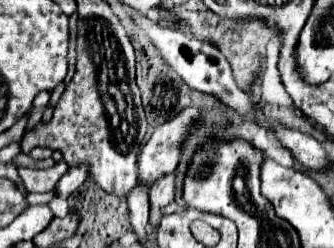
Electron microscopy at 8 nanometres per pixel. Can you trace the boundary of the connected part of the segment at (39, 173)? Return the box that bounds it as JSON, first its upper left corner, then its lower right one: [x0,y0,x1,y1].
[16,160,68,192]

